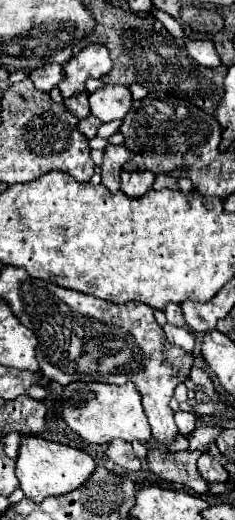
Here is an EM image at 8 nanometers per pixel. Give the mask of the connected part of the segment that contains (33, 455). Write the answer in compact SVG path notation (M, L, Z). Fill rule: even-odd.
M38 436L22 438L22 446L16 460L16 476L26 498L34 502L42 502L48 496L62 496L80 488L94 474L94 470L96 470L94 458L82 450L50 442Z

